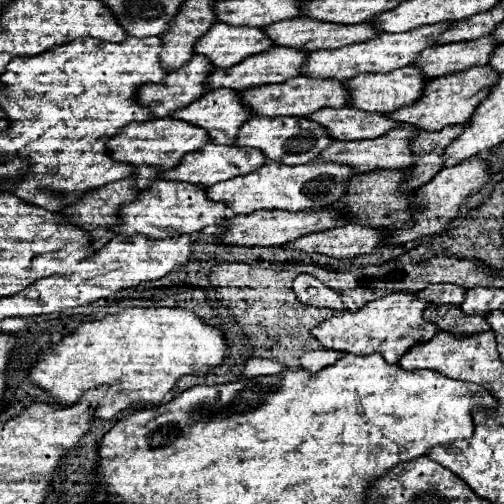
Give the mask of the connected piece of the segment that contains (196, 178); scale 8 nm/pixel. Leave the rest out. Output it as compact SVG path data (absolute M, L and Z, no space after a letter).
M208 142L204 148L184 156L178 166L174 166L174 168L166 170L164 174L160 174L160 178L162 180L172 180L172 182L190 182L190 184L198 184L202 188L208 188L212 184L218 184L218 182L254 172L264 162L266 162L264 154L256 152L254 148L234 148L234 146L220 146L220 144Z

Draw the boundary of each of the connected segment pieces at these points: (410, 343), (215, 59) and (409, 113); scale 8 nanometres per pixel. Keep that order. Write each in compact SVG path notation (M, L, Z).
M394 292L380 300L368 302L358 312L334 314L330 320L312 328L312 336L328 350L350 352L350 354L372 354L378 352L388 364L398 364L400 358L414 348L416 344L432 340L436 334L436 324L430 324L422 318L422 312L428 304L416 298L416 294Z
M214 24L204 36L198 38L194 54L202 54L214 68L230 68L248 56L272 48L272 40L256 28L232 28Z
M480 66L480 68L470 68L468 72L458 72L458 74L446 76L446 78L430 80L424 86L424 92L416 100L416 104L412 104L408 108L398 108L396 112L390 112L388 118L392 118L394 122L400 122L400 124L410 124L416 130L428 130L428 132L440 132L444 126L466 124L470 120L476 104L480 104L482 96L488 96L496 78L498 78L498 74L494 74L492 68Z

